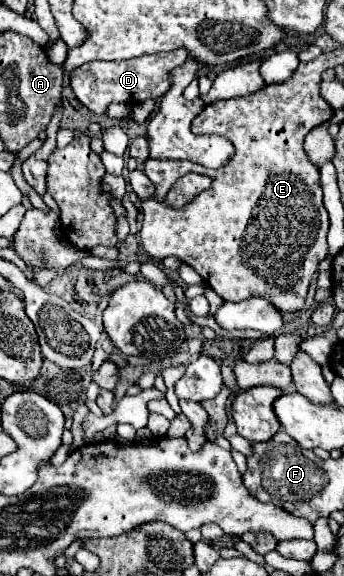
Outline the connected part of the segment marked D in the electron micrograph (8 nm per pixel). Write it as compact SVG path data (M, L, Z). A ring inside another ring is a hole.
M179 48L167 54L151 54L131 60L115 60L115 62L87 62L71 72L71 88L77 96L77 100L87 106L93 114L105 114L107 106L113 102L127 102L127 104L139 104L147 98L159 100L163 94L171 90L171 68L177 68L187 60L187 50Z

